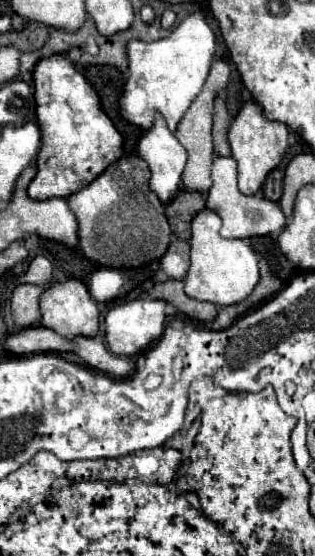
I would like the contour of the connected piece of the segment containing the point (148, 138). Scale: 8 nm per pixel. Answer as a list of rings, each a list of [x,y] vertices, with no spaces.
[[[157,113],[153,127],[143,133],[137,153],[147,161],[151,179],[149,189],[167,203],[181,187],[181,173],[187,163],[187,151],[179,139],[167,129],[165,119]]]

